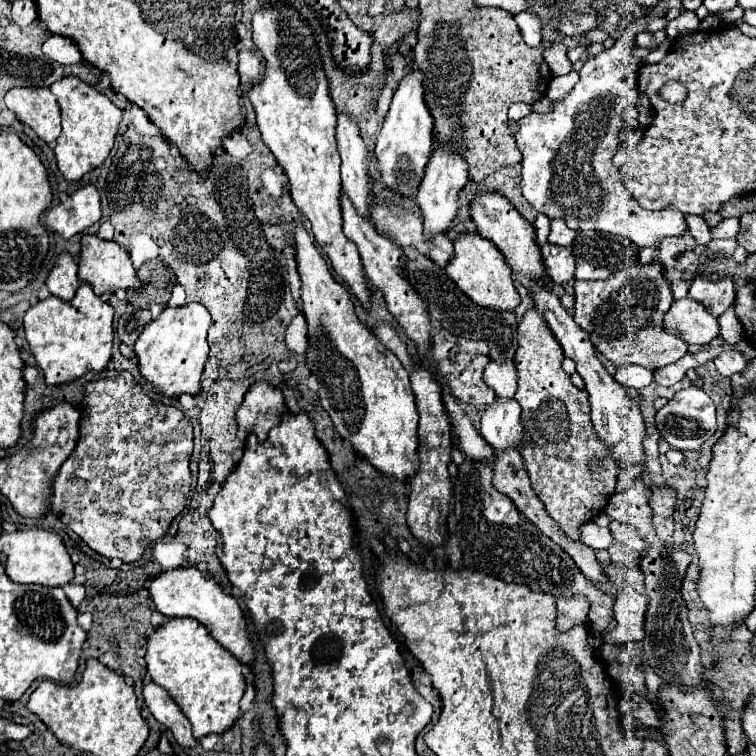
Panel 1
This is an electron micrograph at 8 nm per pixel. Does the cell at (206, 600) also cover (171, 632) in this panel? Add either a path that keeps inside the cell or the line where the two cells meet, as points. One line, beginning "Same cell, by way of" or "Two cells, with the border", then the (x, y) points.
Two cells, with the border (170, 619), (192, 618), (197, 620), (198, 623), (201, 623), (209, 631), (213, 638), (217, 639), (217, 642), (221, 643), (223, 648), (231, 652)

